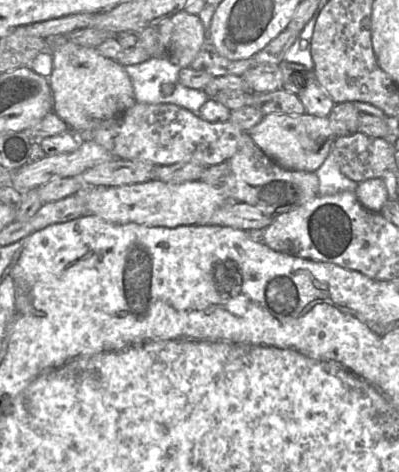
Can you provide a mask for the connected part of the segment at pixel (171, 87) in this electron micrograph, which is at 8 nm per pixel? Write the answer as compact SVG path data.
M150 57L148 60L124 67L134 84L134 96L136 103L146 104L175 104L193 113L199 113L202 105L209 99L204 90L185 87L179 83L179 71L181 67L173 64L165 57Z

